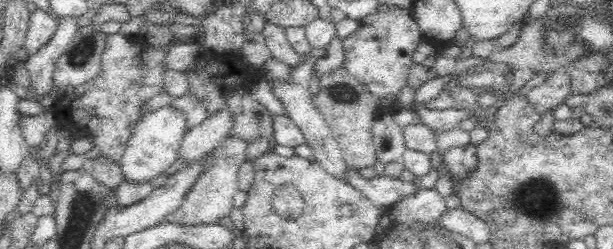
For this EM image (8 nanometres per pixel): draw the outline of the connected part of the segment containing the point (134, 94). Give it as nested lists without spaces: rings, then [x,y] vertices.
[[[108,34],[98,76],[54,101],[50,111],[54,113],[57,123],[75,133],[74,139],[92,137],[93,147],[98,149],[99,155],[119,161],[135,123],[140,119],[140,102],[163,92],[165,72],[162,71],[162,63],[167,49],[152,49],[142,36]]]

